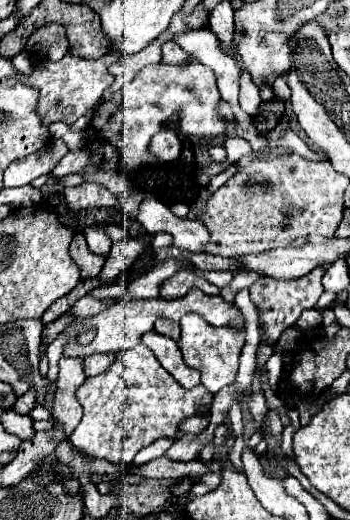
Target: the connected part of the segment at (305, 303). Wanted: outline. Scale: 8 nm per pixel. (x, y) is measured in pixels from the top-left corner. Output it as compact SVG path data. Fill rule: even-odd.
M317 267L313 271L309 271L309 275L303 275L301 279L291 279L291 281L283 281L283 279L269 279L269 277L259 277L251 287L251 301L255 303L257 311L259 311L259 319L261 319L261 335L265 335L261 341L275 345L279 335L291 327L303 309L311 309L315 307L317 299L321 297L321 293L325 291L321 285L321 275L325 273L323 267Z

